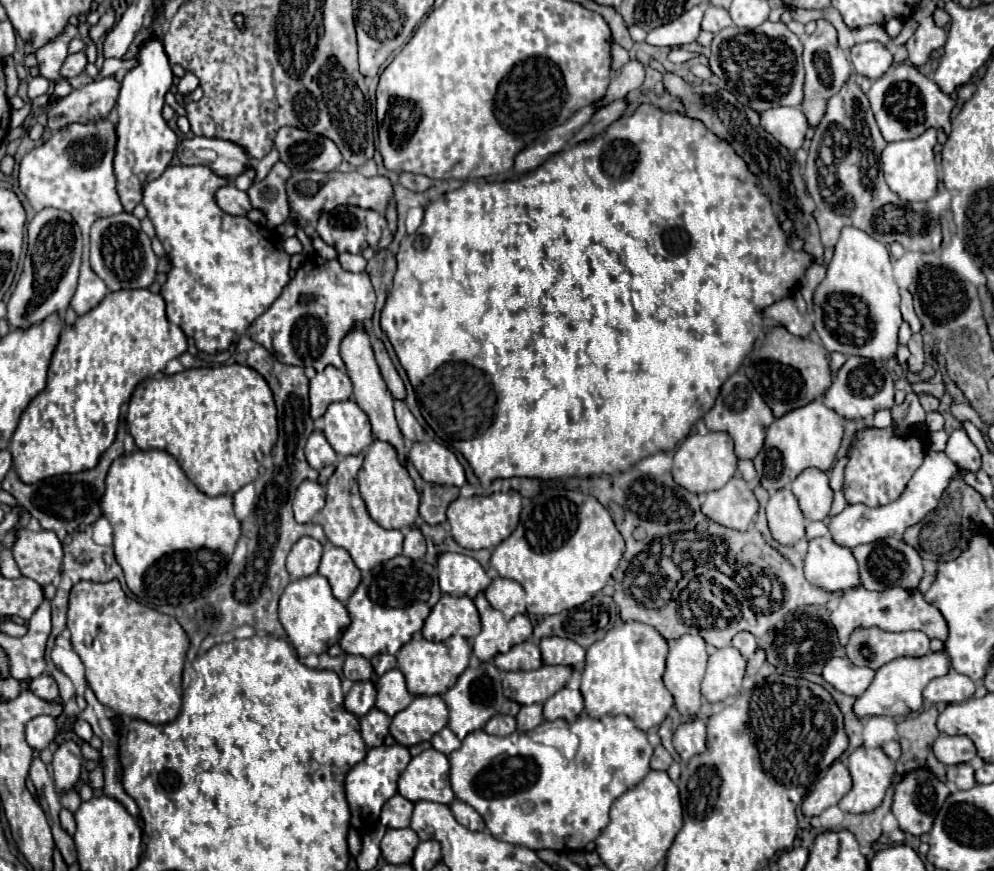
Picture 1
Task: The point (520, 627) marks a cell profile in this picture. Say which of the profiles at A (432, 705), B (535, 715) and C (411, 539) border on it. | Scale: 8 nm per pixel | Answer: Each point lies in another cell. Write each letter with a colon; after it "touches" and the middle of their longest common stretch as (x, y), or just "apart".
A: apart
B: apart
C: apart

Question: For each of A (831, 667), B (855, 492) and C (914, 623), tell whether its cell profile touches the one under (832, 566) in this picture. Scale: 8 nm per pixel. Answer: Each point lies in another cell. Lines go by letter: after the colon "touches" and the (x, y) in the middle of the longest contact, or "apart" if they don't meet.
A: apart
B: apart
C: touches (851, 589)

